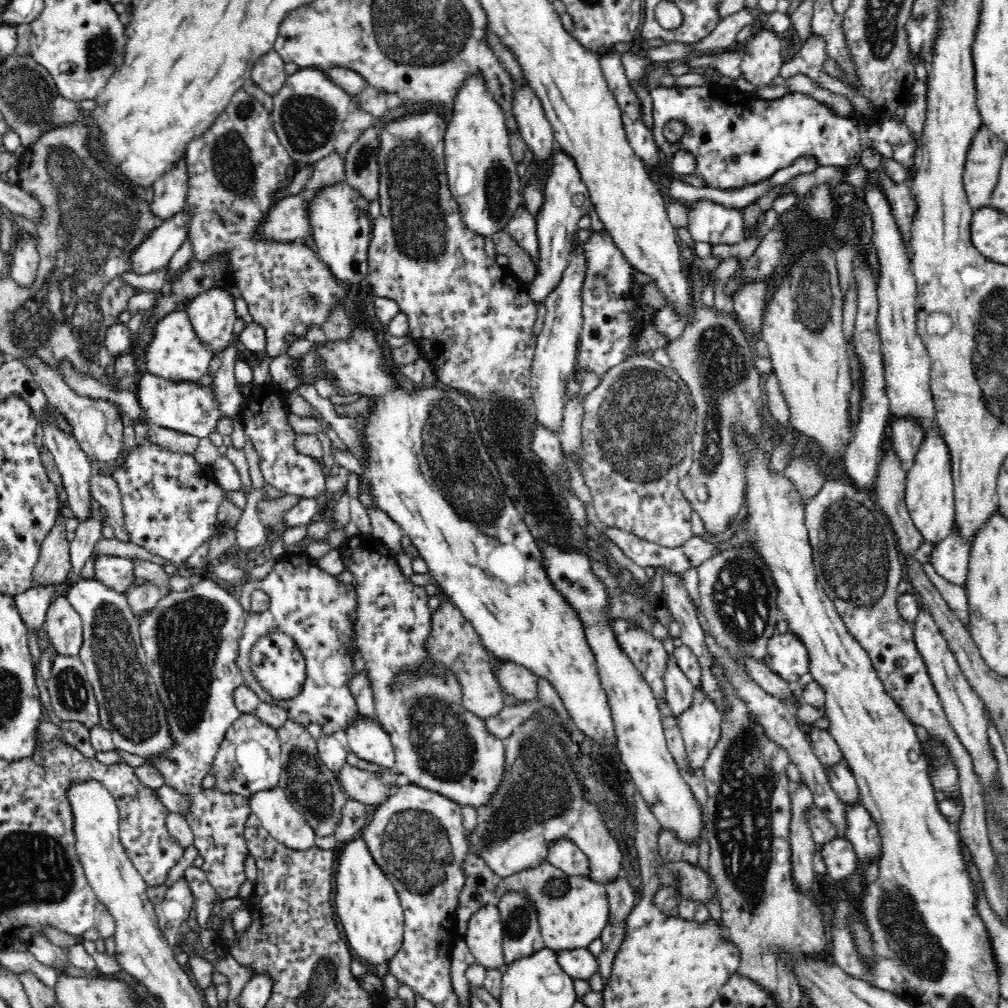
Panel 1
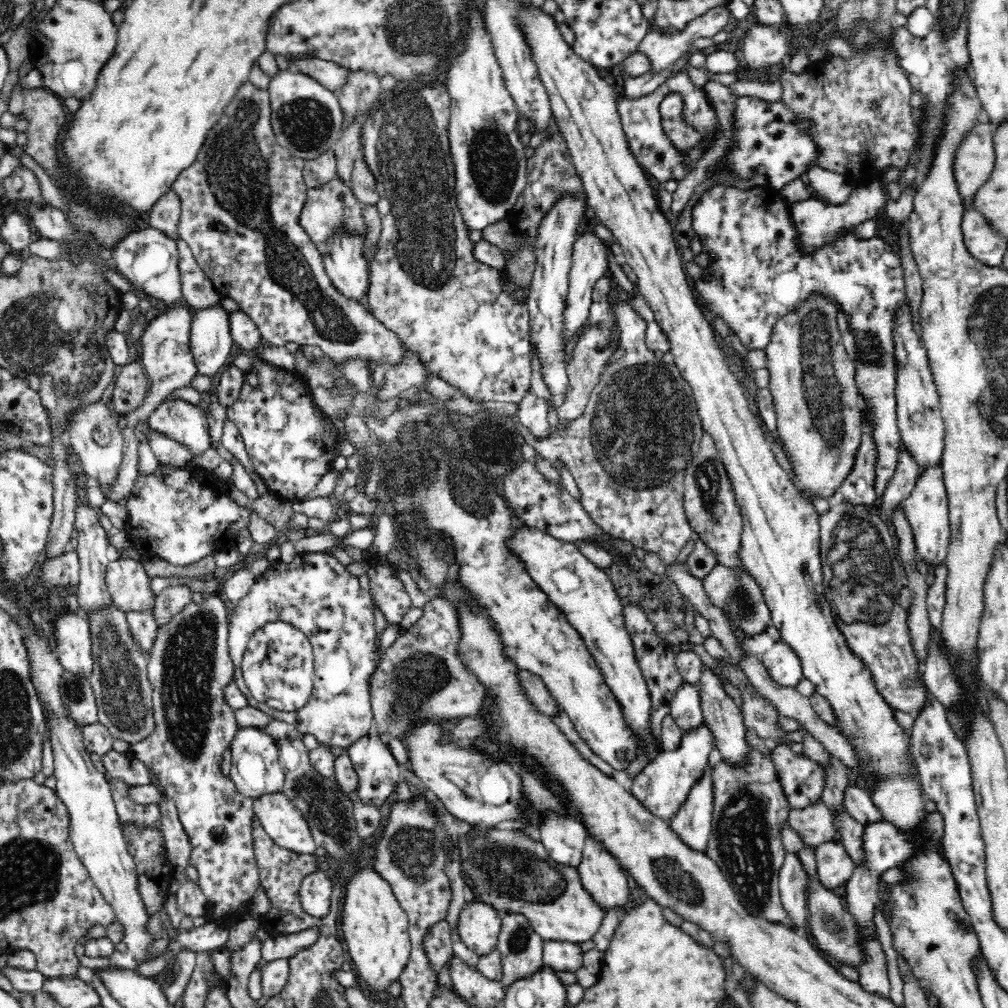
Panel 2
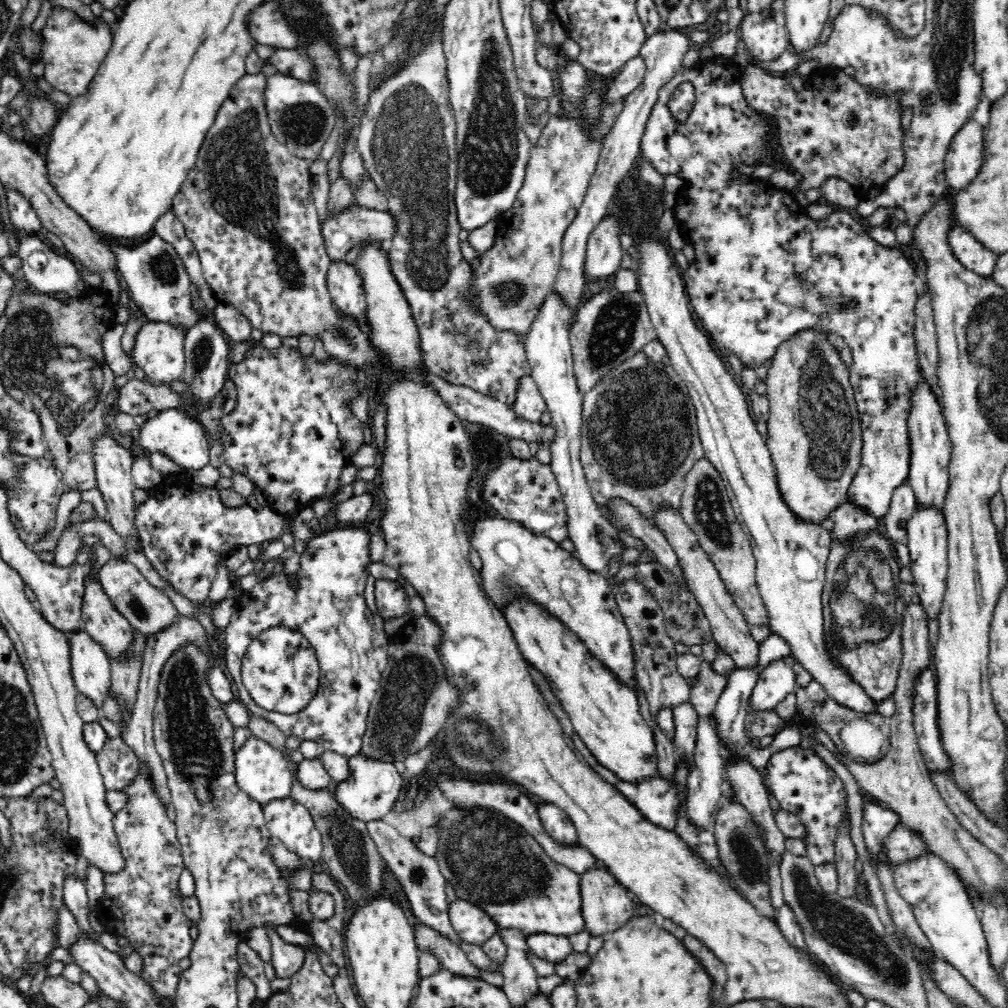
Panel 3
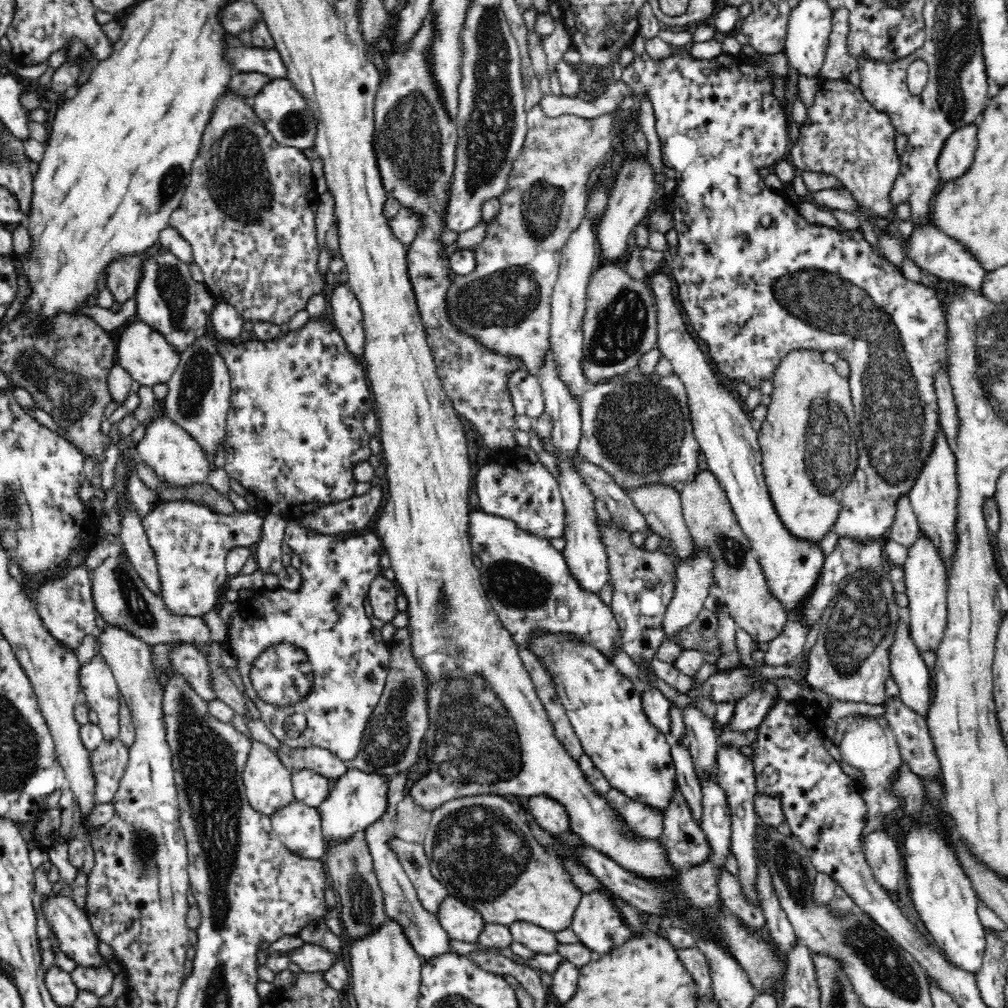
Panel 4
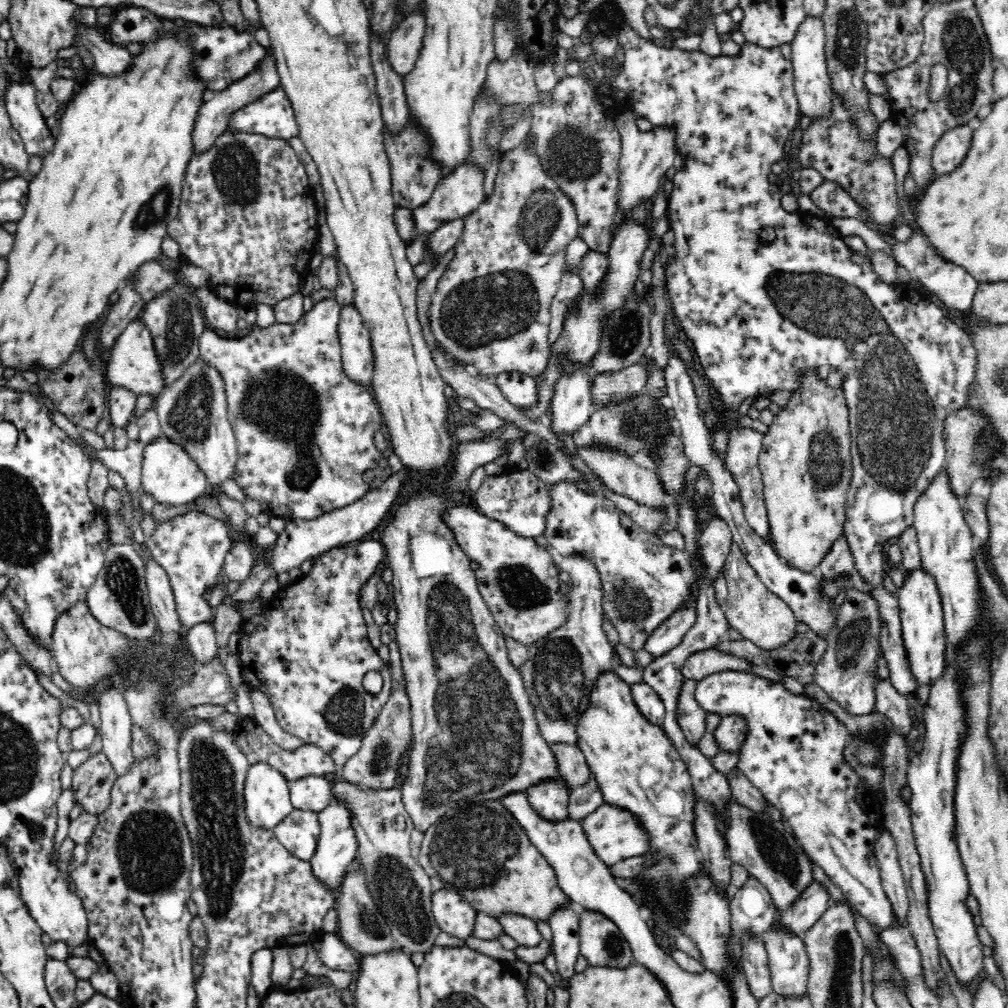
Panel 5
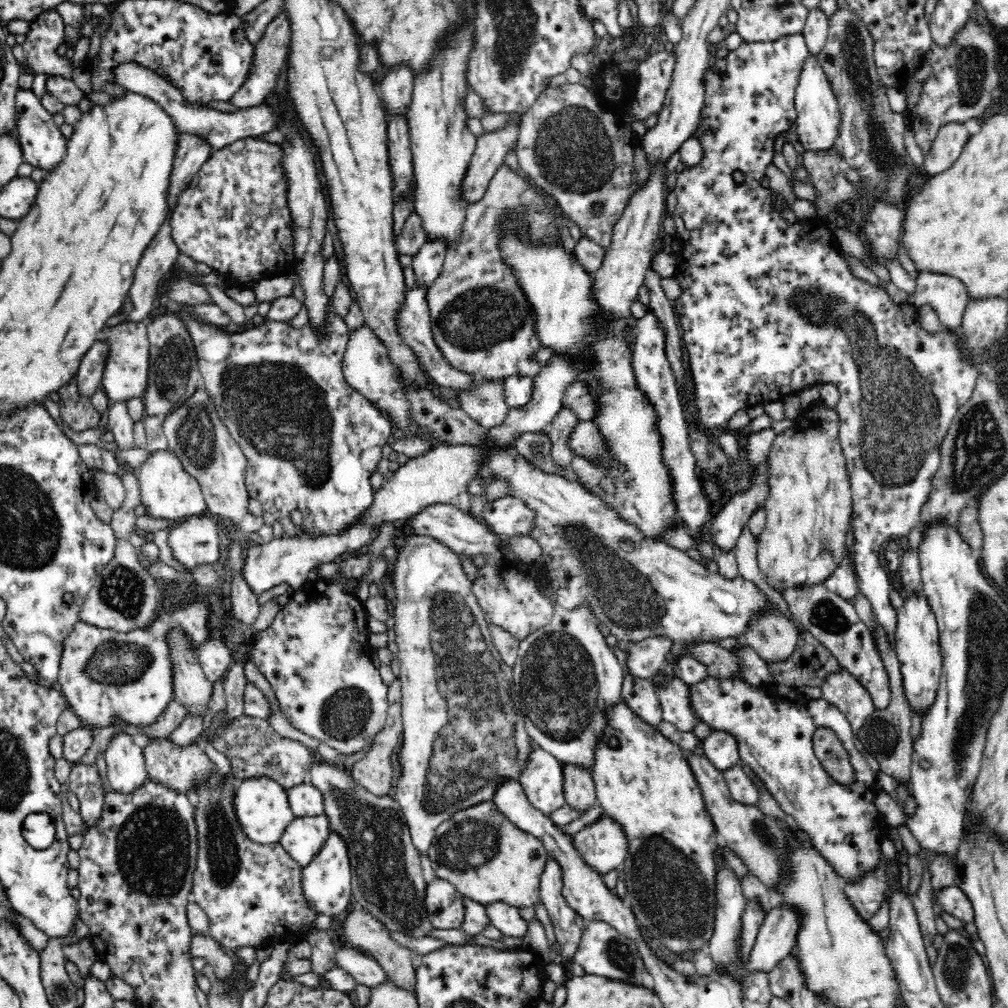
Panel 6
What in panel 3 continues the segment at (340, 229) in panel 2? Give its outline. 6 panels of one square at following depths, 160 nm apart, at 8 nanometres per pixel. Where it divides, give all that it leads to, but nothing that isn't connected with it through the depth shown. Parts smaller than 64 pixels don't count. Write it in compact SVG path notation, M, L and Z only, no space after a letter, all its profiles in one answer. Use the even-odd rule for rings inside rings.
M333 260L328 265L327 287L332 301L340 311L362 320L366 319L367 290L359 266L342 260Z

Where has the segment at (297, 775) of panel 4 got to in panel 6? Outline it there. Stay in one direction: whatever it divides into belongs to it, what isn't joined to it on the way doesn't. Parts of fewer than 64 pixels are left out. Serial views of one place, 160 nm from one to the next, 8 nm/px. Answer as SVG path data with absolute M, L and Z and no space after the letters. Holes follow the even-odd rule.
M312 782L300 783L287 789L288 802L295 817L325 815L322 791Z

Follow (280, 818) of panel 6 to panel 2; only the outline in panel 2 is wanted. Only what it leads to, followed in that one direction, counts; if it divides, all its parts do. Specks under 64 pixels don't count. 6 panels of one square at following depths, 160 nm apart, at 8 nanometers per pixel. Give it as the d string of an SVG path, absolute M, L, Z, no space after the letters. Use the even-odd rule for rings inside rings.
M240 727L229 745L232 766L228 777L240 794L255 799L261 794L281 791L285 774L279 761L278 745L272 735L258 727Z

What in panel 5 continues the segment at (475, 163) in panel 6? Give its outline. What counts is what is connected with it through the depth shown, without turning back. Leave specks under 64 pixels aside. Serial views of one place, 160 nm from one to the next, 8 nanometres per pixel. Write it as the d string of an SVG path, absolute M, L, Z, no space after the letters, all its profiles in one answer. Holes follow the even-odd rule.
M468 163L458 165L451 172L448 172L439 181L436 190L432 194L430 201L426 204L412 209L412 218L416 233L418 234L432 234L445 222L452 220L454 217L464 217L472 214L480 203L485 199L484 197L484 180L485 173L470 167Z

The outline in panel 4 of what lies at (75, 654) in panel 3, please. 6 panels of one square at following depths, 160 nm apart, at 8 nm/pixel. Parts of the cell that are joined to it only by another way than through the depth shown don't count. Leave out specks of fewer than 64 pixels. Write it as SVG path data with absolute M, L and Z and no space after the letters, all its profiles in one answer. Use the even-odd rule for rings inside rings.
M96 654L88 664L79 666L82 697L88 706L98 713L98 727L104 734L104 740L109 741L118 735L119 688L114 673L105 659Z

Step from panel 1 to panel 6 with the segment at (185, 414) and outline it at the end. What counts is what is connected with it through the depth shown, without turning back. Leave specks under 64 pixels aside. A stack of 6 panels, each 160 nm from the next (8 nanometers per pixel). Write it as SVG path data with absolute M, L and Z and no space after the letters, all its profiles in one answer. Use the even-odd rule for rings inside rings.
M169 448L149 451L146 460L135 469L135 473L138 477L141 503L146 508L146 514L170 519L176 524L189 516L207 513L207 504L198 479L188 474L182 461Z

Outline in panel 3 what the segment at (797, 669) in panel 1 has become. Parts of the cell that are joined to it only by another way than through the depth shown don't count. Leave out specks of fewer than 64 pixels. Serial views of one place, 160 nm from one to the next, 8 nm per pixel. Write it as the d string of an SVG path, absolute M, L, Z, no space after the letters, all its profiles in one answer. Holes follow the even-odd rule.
M791 657L780 658L759 672L750 698L750 710L773 710L796 688L796 674Z

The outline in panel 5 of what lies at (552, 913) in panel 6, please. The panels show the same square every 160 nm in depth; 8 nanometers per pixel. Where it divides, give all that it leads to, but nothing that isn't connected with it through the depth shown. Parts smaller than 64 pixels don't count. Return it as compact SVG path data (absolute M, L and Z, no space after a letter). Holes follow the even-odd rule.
M578 908L556 910L548 920L553 934L552 946L558 976L562 982L570 982L576 974L576 959L579 955Z

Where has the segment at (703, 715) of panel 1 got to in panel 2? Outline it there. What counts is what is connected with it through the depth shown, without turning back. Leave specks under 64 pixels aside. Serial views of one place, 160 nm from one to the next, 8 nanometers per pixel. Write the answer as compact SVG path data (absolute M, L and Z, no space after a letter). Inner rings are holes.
M702 720L700 726L683 732L682 742L676 750L663 751L632 780L630 790L652 813L660 818L672 818L678 807L686 800L694 786L710 767L710 754L716 750L713 731Z

